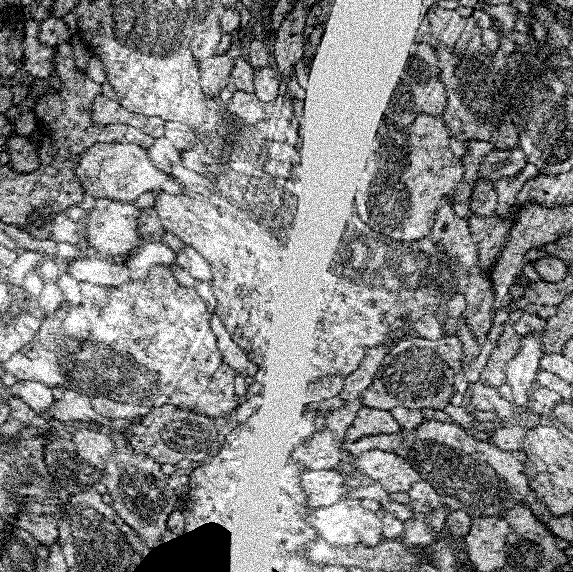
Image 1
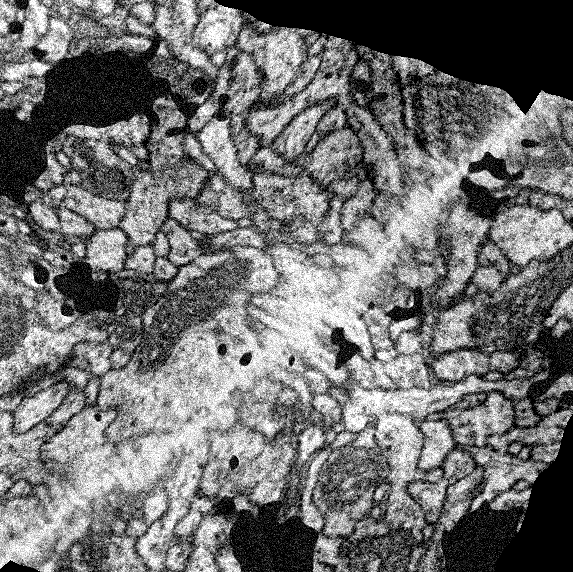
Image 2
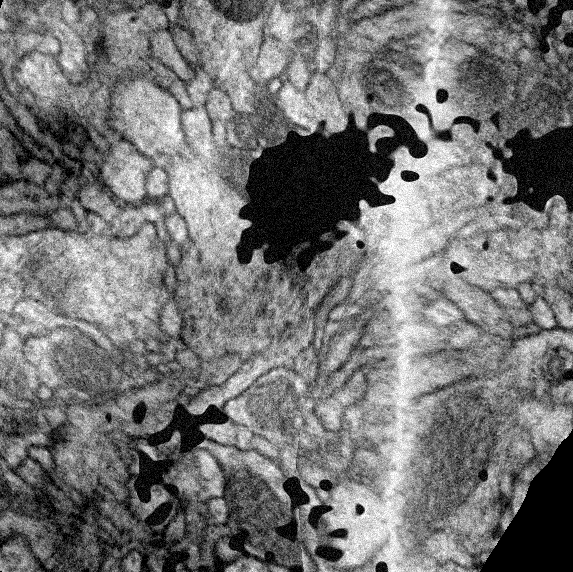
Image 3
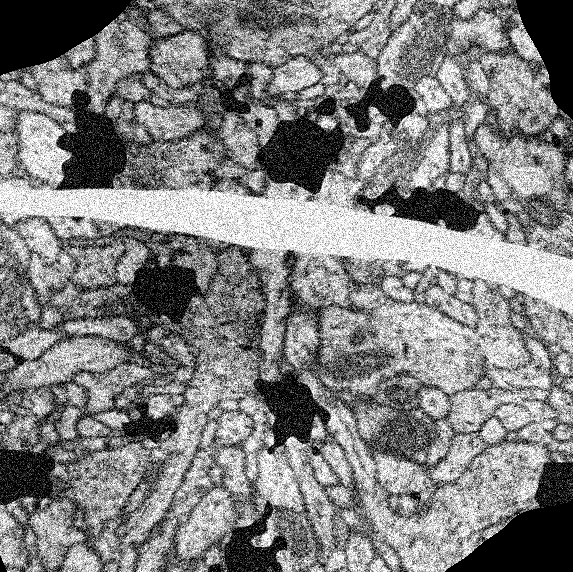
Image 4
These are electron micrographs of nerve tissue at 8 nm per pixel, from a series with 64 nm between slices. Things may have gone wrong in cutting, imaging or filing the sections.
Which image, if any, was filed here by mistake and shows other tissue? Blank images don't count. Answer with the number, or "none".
none

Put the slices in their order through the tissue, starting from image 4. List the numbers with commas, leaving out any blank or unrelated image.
4, 2, 3, 1

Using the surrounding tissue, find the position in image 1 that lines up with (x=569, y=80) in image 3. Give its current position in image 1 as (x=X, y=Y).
(x=535, y=37)

